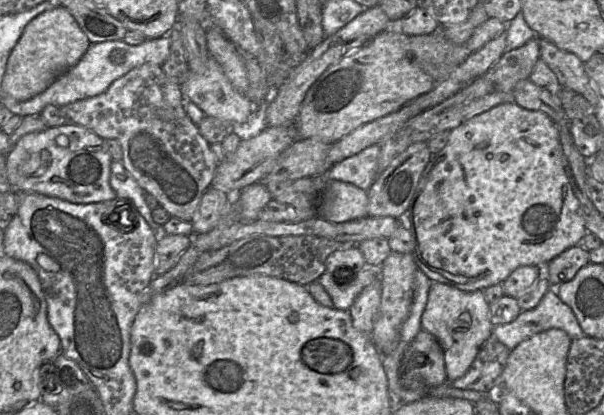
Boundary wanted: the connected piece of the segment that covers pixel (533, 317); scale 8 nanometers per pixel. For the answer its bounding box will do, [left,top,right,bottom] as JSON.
[492,290,588,350]

